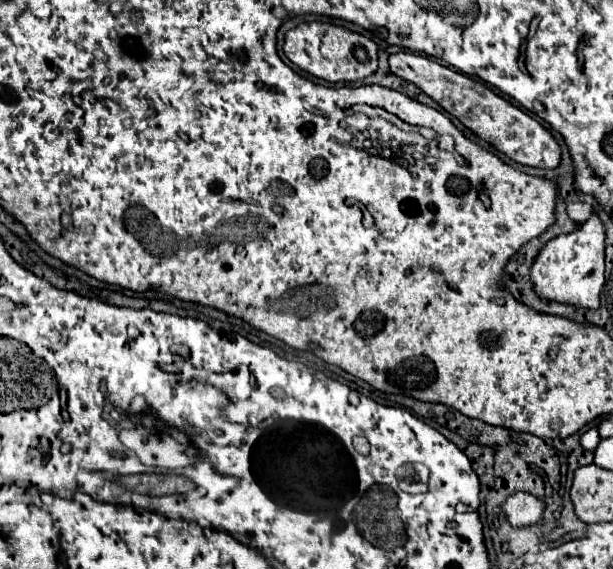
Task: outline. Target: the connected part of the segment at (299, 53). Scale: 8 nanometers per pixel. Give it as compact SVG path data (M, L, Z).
M321 21L301 23L299 27L295 27L287 33L283 53L299 69L303 69L319 79L325 79L329 83L361 81L377 71L377 45L371 39L367 39L365 35L353 33L353 31L333 25L333 23L321 23Z

